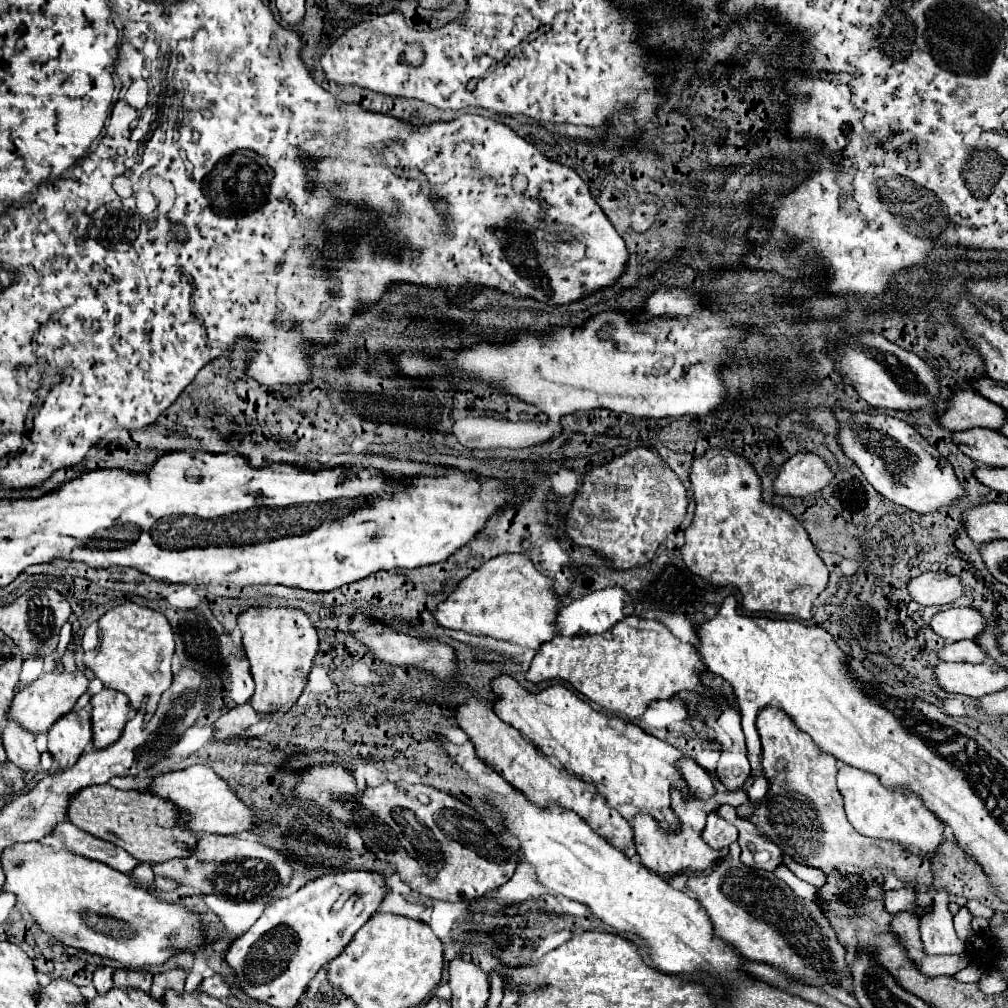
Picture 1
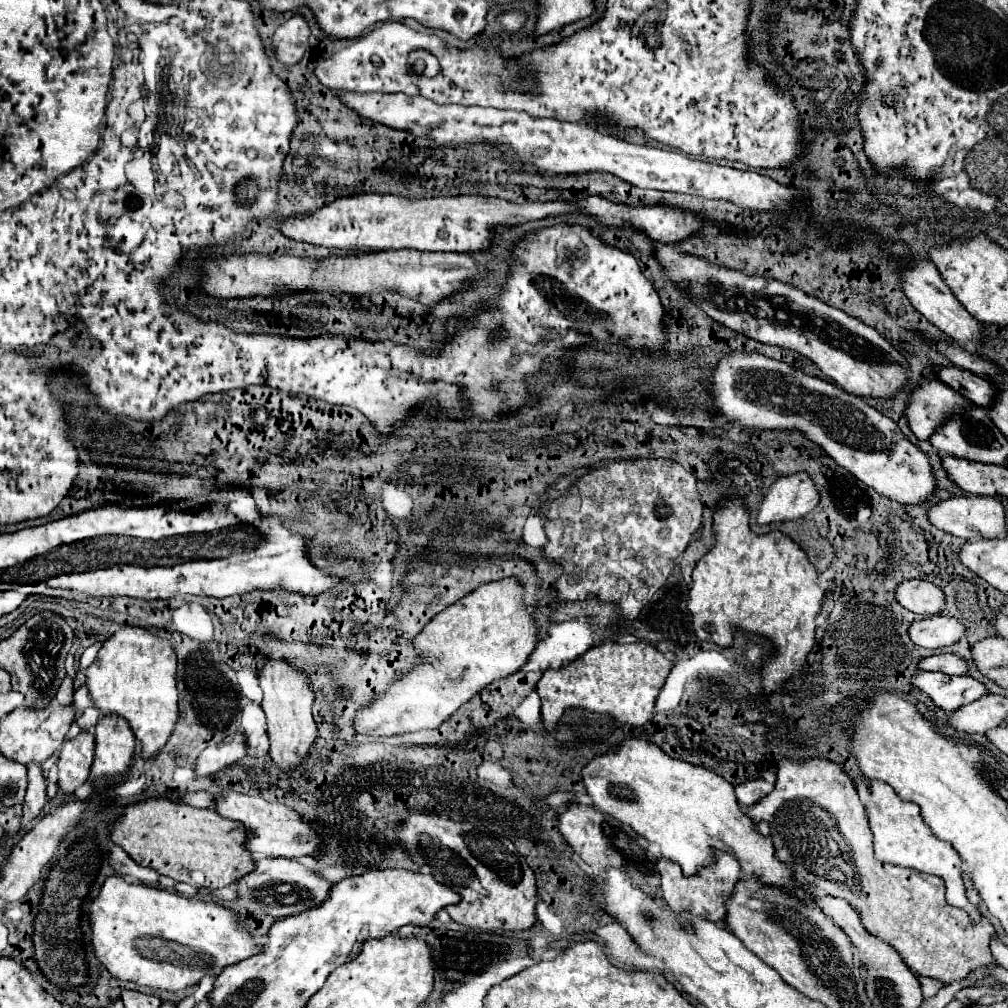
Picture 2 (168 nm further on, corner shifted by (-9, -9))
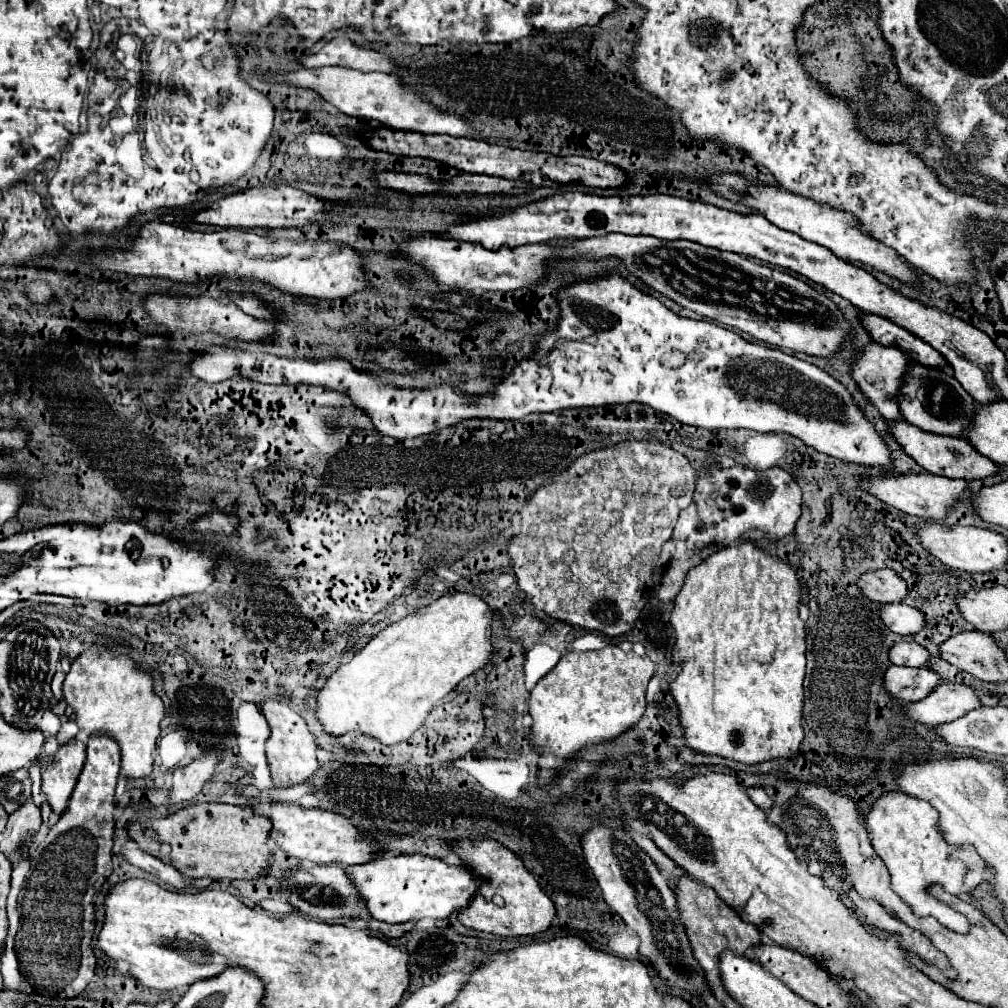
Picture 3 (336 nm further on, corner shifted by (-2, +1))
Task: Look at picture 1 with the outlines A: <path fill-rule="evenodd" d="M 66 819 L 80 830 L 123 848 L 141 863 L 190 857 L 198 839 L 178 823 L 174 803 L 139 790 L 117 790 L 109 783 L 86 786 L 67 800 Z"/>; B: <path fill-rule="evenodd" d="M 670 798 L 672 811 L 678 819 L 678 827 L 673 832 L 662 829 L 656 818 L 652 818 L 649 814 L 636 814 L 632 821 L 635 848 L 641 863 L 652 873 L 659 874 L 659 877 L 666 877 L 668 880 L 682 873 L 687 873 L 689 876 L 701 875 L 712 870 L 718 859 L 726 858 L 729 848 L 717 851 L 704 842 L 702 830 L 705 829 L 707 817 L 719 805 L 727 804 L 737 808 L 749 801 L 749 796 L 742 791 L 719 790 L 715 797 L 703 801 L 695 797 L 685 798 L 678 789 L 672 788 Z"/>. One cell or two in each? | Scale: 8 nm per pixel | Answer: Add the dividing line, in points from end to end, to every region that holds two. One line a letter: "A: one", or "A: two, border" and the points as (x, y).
A: one
B: one

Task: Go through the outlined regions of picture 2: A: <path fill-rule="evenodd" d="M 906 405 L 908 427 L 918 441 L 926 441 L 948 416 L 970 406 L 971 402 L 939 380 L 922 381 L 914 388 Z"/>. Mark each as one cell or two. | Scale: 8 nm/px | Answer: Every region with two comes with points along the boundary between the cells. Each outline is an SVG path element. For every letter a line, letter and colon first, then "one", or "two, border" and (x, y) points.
A: one

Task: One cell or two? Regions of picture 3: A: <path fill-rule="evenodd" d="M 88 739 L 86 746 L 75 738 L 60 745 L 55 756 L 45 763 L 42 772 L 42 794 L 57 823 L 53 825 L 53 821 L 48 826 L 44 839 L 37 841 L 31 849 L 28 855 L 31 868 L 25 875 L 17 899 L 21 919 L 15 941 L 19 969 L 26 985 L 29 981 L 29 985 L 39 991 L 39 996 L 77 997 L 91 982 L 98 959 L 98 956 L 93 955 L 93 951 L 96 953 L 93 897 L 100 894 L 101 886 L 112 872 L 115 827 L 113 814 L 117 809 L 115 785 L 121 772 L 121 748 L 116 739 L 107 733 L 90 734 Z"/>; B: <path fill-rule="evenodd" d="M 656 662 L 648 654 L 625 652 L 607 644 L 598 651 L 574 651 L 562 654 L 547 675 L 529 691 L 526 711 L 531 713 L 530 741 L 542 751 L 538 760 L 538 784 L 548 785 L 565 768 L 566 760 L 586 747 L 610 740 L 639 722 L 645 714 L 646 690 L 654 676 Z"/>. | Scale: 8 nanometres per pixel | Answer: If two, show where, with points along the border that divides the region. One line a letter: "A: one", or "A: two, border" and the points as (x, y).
A: two, border (86, 746), (82, 769), (78, 774), (65, 808), (56, 818)
B: one

